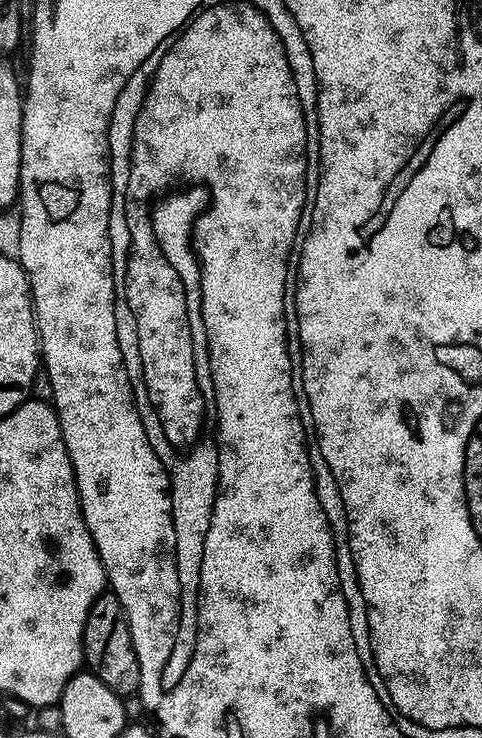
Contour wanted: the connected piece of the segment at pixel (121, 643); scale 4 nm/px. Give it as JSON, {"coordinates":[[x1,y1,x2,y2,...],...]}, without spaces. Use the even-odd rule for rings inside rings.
{"coordinates":[[111,590,101,594,90,606,90,614,86,614,84,664,87,671,93,672,99,680,106,682,106,686,110,686,110,690,114,690,114,694,118,694,121,698,135,696,139,693,140,663,138,654,134,650,126,610]]}

